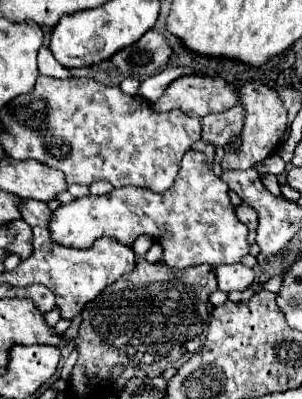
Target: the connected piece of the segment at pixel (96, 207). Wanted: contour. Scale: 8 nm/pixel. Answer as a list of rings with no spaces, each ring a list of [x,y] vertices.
[[[194,149],[186,151],[180,173],[174,185],[166,193],[152,193],[150,189],[140,189],[140,187],[120,187],[100,197],[94,195],[78,197],[66,205],[60,205],[52,213],[54,217],[50,217],[48,231],[56,243],[84,249],[90,247],[98,237],[114,237],[124,245],[132,245],[138,235],[148,233],[164,247],[162,261],[166,261],[172,269],[184,269],[200,263],[208,263],[208,265],[238,263],[248,253],[246,225],[240,223],[234,215],[234,205],[228,199],[228,185],[212,173],[212,169],[206,163],[206,157]]]

